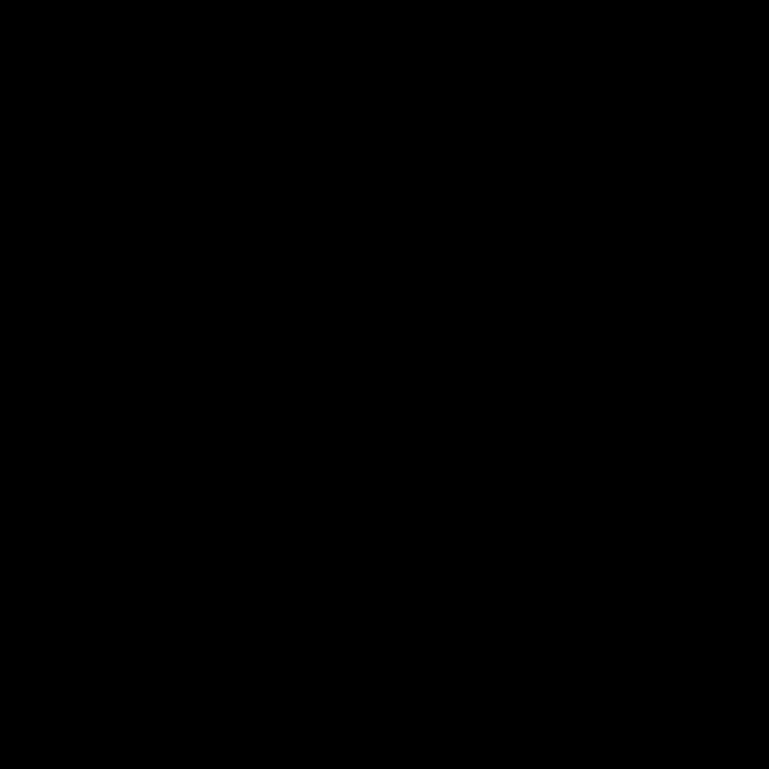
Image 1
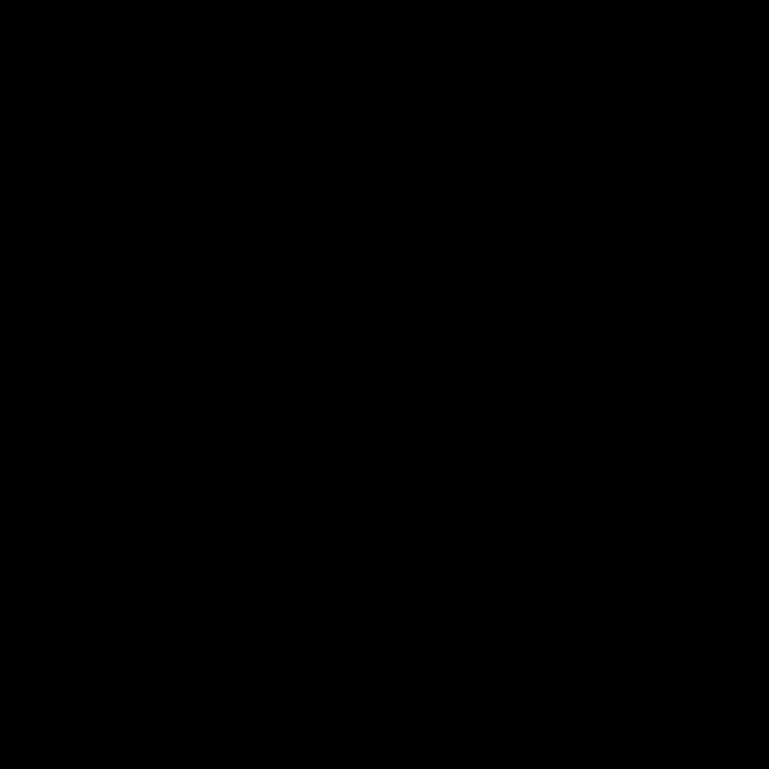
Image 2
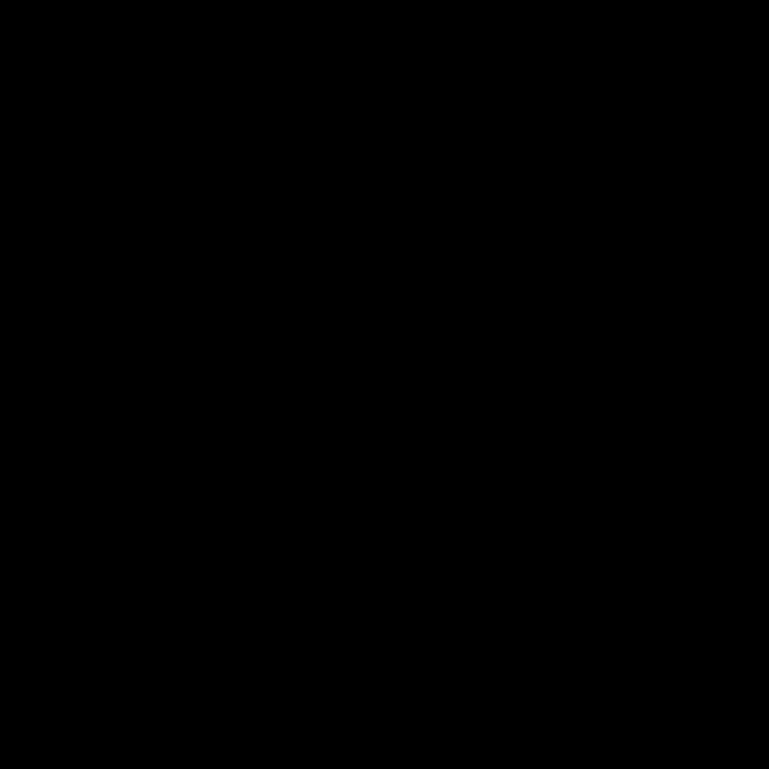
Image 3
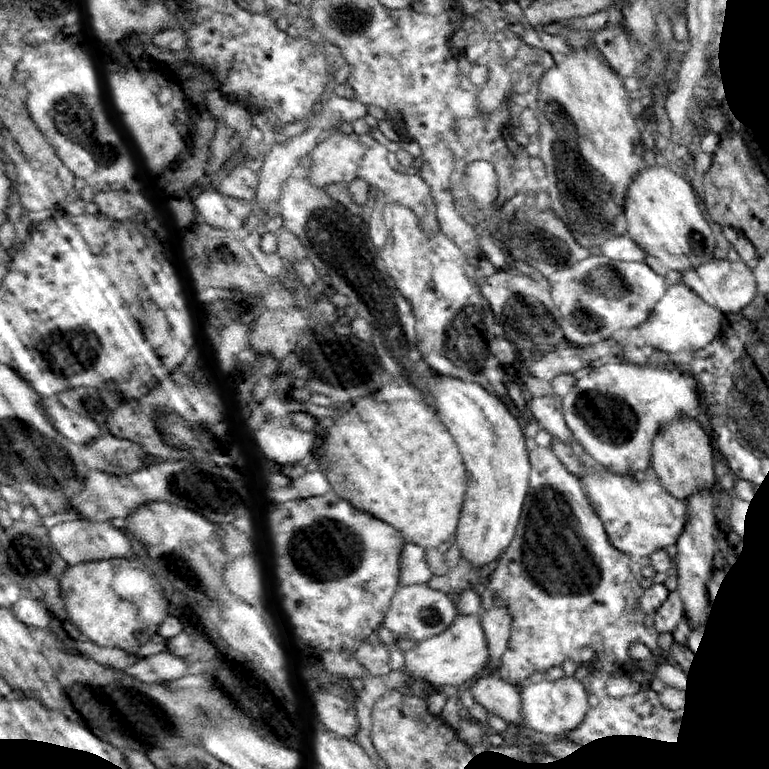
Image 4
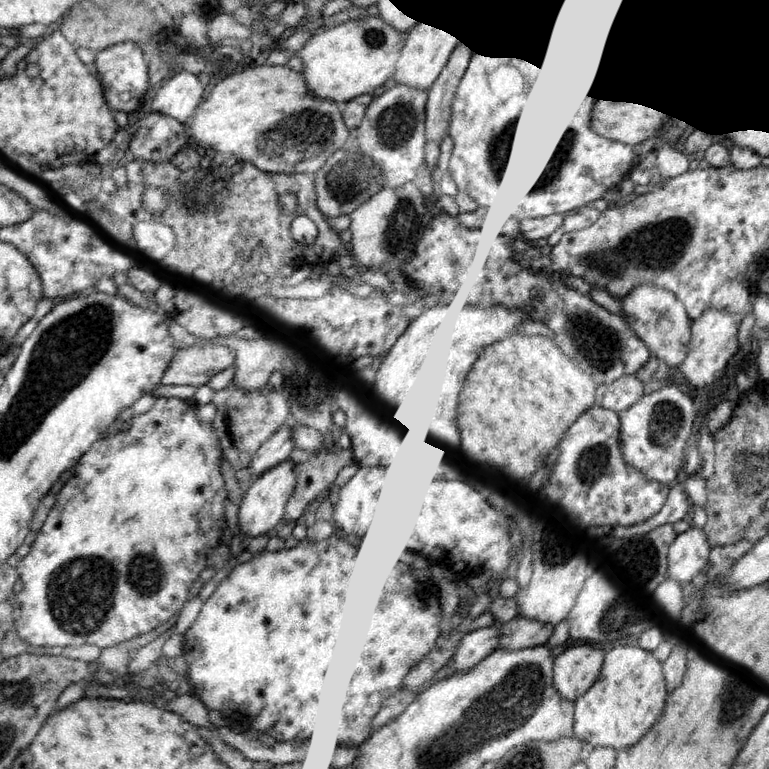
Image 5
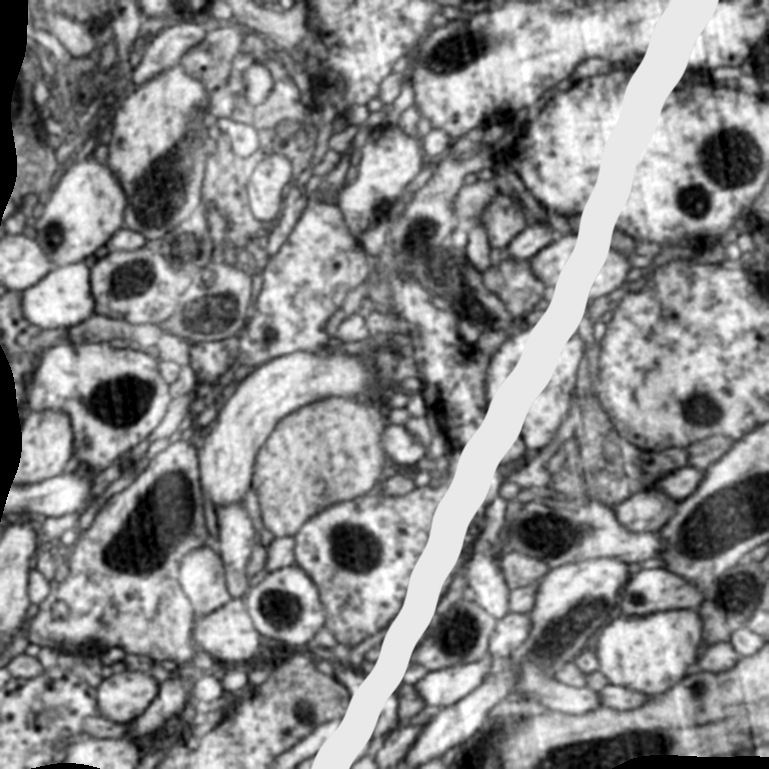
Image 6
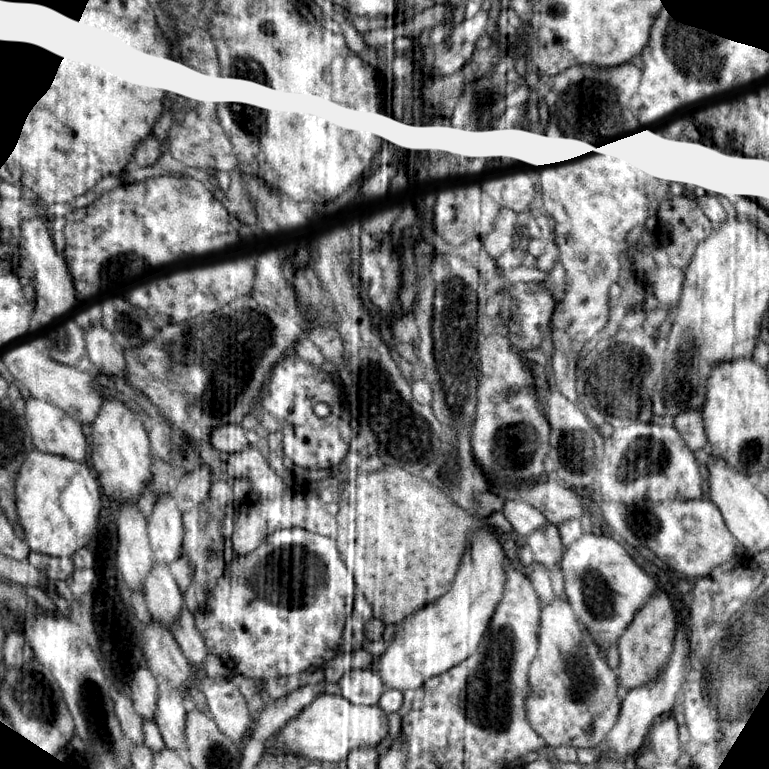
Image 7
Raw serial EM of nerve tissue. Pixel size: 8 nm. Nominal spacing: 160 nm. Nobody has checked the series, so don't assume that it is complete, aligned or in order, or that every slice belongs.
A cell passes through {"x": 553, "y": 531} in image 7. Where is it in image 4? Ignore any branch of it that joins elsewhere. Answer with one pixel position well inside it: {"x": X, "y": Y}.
{"x": 546, "y": 410}

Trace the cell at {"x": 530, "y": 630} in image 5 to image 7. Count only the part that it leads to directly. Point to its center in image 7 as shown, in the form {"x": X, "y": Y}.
{"x": 104, "y": 351}

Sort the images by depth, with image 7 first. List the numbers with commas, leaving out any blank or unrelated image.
7, 4, 6, 5

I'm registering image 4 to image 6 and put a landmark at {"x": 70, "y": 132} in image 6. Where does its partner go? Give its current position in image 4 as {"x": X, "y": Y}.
{"x": 687, "y": 156}

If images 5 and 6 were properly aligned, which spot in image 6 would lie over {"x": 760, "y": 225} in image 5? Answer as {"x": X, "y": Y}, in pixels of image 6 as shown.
{"x": 88, "y": 630}

